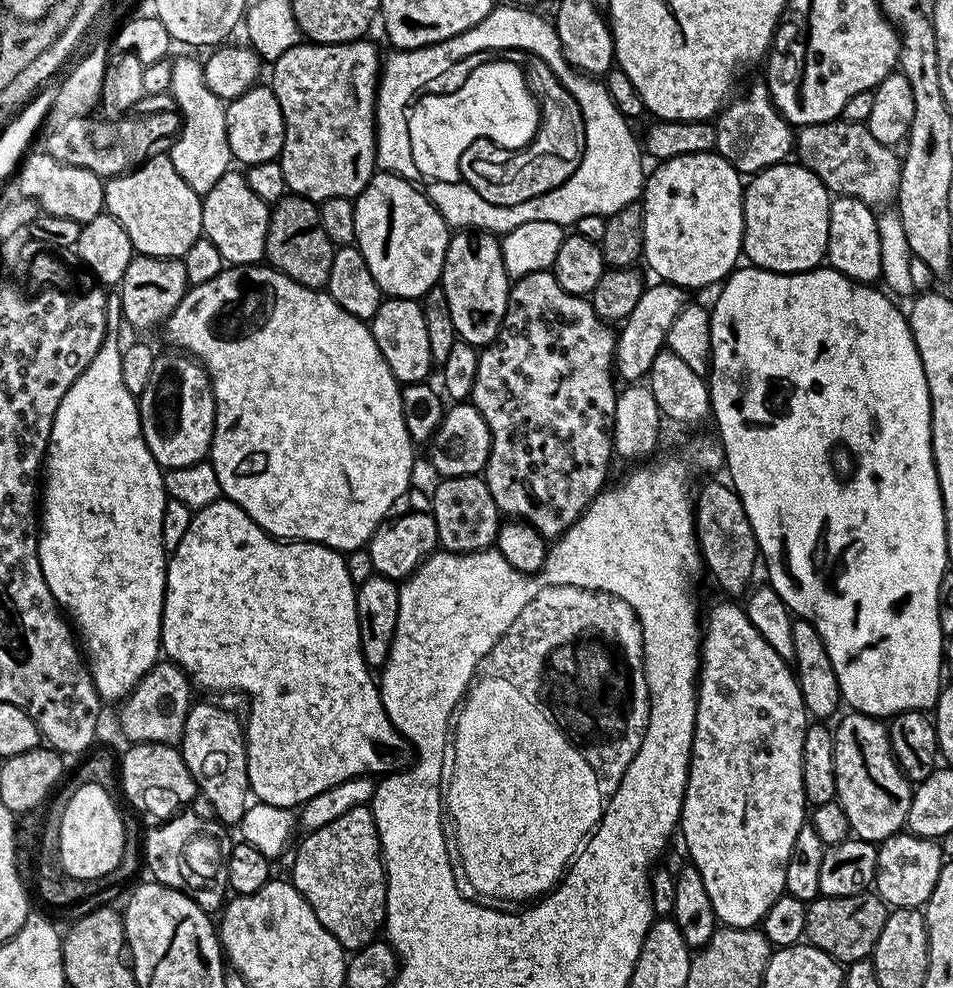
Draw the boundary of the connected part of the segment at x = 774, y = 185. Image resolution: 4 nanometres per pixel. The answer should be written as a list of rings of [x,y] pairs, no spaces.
[[[785,162],[755,173],[744,188],[744,243],[742,252],[755,267],[769,272],[807,272],[825,259],[828,250],[830,193],[815,172],[799,163]]]

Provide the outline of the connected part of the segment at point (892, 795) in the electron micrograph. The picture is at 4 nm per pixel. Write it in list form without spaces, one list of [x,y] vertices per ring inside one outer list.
[[[851,710],[845,711],[845,716],[839,717],[840,725],[835,725],[834,728],[834,774],[836,775],[836,800],[842,810],[845,812],[846,822],[848,823],[851,835],[858,840],[871,840],[873,842],[879,842],[896,835],[907,825],[908,815],[910,814],[910,802],[912,801],[912,794],[914,791],[913,785],[908,779],[900,772],[900,767],[896,765],[896,758],[892,755],[892,747],[890,746],[890,738],[888,737],[888,729],[885,721],[882,719],[876,720],[875,715],[867,716],[861,712],[853,712]]]

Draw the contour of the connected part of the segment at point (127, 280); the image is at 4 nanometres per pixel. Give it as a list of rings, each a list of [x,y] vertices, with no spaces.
[[[133,255],[130,266],[126,266],[126,274],[122,274],[118,285],[120,312],[132,328],[156,328],[159,324],[161,327],[178,306],[178,302],[182,302],[189,287],[183,259]]]

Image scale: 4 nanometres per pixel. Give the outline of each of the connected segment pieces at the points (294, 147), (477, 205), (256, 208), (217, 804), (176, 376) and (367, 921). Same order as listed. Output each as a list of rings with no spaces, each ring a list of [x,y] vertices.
[[[361,38],[346,44],[297,42],[271,65],[272,93],[278,98],[284,115],[284,149],[278,163],[284,171],[284,183],[297,196],[323,202],[335,196],[355,198],[363,192],[377,167],[376,101],[382,56],[372,44]]]
[[[580,75],[582,84],[574,84],[578,98],[582,100],[582,108],[586,112],[588,118],[588,150],[584,150],[584,158],[582,158],[582,168],[578,172],[578,176],[574,176],[574,180],[564,186],[562,190],[542,196],[538,200],[528,200],[528,204],[518,206],[514,210],[498,210],[492,208],[492,204],[484,204],[484,200],[478,200],[476,194],[472,194],[465,184],[438,184],[431,185],[433,197],[444,195],[438,200],[438,207],[444,221],[456,230],[487,230],[493,234],[503,234],[509,232],[511,228],[522,226],[526,222],[538,222],[545,220],[546,222],[554,222],[561,226],[569,226],[575,220],[580,220],[583,216],[601,216],[607,218],[612,213],[622,210],[624,207],[633,203],[641,195],[642,189],[646,184],[646,172],[640,169],[640,152],[642,156],[642,148],[636,145],[636,140],[632,137],[632,132],[628,129],[629,121],[616,108],[610,93],[603,83],[597,82],[595,79],[589,78],[587,75]]]
[[[229,170],[202,196],[203,235],[222,254],[225,265],[258,264],[265,259],[264,243],[268,233],[269,205],[248,185],[243,171]]]
[[[193,703],[188,710],[184,734],[178,747],[190,774],[194,778],[199,795],[210,798],[216,820],[221,825],[239,825],[250,805],[248,763],[244,745],[244,724],[232,712],[216,704]]]
[[[171,350],[163,356],[157,355],[154,370],[150,370],[150,382],[138,398],[140,409],[140,428],[144,431],[144,441],[150,454],[161,469],[190,467],[203,461],[212,451],[214,438],[214,418],[216,417],[216,399],[212,393],[212,383],[208,371],[199,360],[180,350]]]
[[[367,804],[354,806],[354,810],[346,810],[342,818],[334,818],[334,822],[326,822],[318,830],[307,833],[303,837],[300,849],[292,860],[292,876],[290,883],[300,891],[302,898],[318,914],[318,922],[338,938],[338,942],[346,950],[355,950],[366,946],[371,940],[381,935],[386,924],[386,894],[389,877],[384,876],[386,865],[380,850],[380,835],[372,817],[372,809]]]

